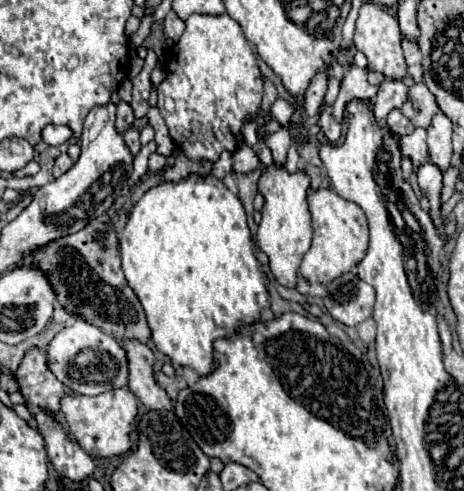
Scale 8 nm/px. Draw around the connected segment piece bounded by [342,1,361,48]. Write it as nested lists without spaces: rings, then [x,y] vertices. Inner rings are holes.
[[[354,2],[352,8],[346,18],[342,29],[342,44],[345,48],[349,48],[353,44],[353,35],[355,30],[355,23],[358,18],[359,9],[361,7],[360,2]]]

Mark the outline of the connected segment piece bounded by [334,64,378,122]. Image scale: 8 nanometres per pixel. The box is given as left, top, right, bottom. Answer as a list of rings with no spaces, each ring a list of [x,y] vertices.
[[[354,64],[348,66],[346,74],[344,74],[344,80],[342,80],[342,86],[340,86],[340,94],[334,102],[334,118],[338,122],[342,122],[344,108],[350,100],[370,100],[377,90],[374,86],[368,84],[364,68],[358,68]]]

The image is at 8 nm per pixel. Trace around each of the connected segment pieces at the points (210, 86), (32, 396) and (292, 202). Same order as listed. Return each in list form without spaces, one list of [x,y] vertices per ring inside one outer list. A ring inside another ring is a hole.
[[[192,14],[166,62],[166,78],[158,86],[158,108],[172,142],[188,160],[208,160],[214,164],[222,152],[234,152],[244,140],[242,128],[258,114],[260,100],[262,76],[240,24],[228,14]],[[166,96],[174,102],[172,110],[164,108]]]
[[[34,348],[24,356],[20,368],[16,370],[16,382],[22,396],[30,404],[48,408],[50,412],[60,410],[60,398],[66,394],[66,390],[46,366],[46,350]]]
[[[276,166],[266,168],[258,182],[258,190],[264,194],[266,202],[262,208],[262,222],[258,226],[256,242],[260,250],[270,258],[270,270],[286,288],[296,288],[298,284],[298,268],[304,258],[304,254],[310,248],[312,242],[312,226],[310,226],[310,212],[308,212],[308,194],[310,180],[304,172],[288,174],[286,170],[280,170]]]

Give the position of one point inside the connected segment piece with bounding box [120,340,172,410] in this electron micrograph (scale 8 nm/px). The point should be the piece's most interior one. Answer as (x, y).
(140, 358)

